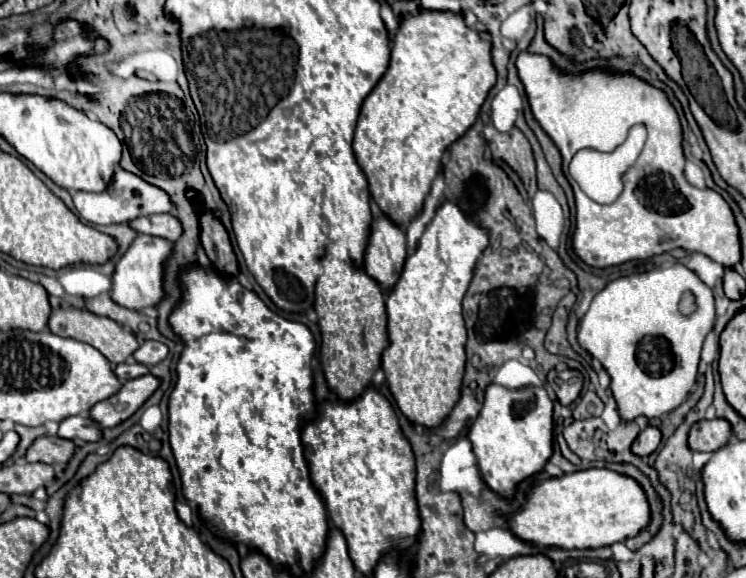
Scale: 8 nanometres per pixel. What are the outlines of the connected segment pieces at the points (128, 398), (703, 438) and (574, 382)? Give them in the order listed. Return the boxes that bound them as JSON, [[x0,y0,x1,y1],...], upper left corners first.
[[90,375,160,427],[688,419,730,451],[548,371,582,407]]

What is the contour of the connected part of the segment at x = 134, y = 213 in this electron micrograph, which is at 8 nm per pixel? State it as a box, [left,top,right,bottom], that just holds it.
[72,169,174,225]

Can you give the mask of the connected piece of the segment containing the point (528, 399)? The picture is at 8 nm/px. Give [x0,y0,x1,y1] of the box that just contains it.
[468,383,552,497]

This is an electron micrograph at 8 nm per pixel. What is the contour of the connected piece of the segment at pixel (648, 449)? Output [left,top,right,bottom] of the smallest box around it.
[632,427,660,457]

